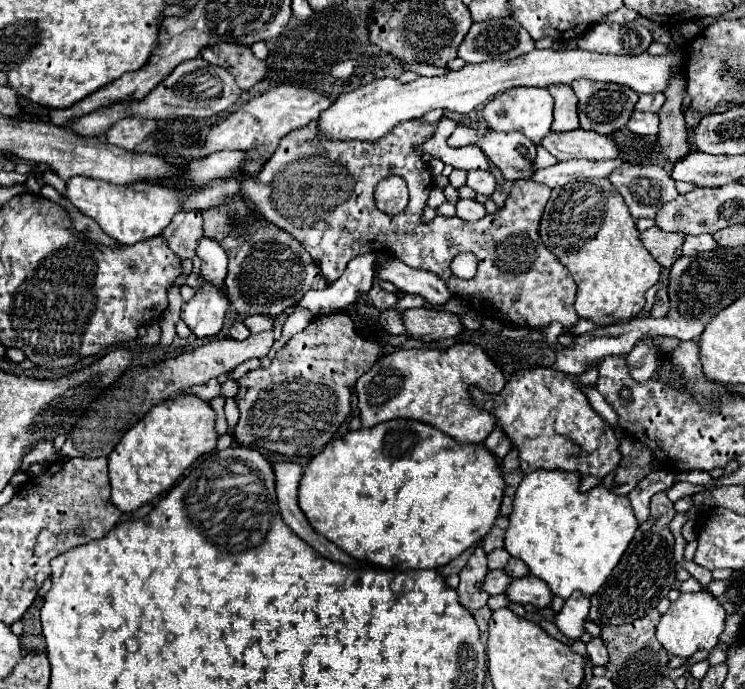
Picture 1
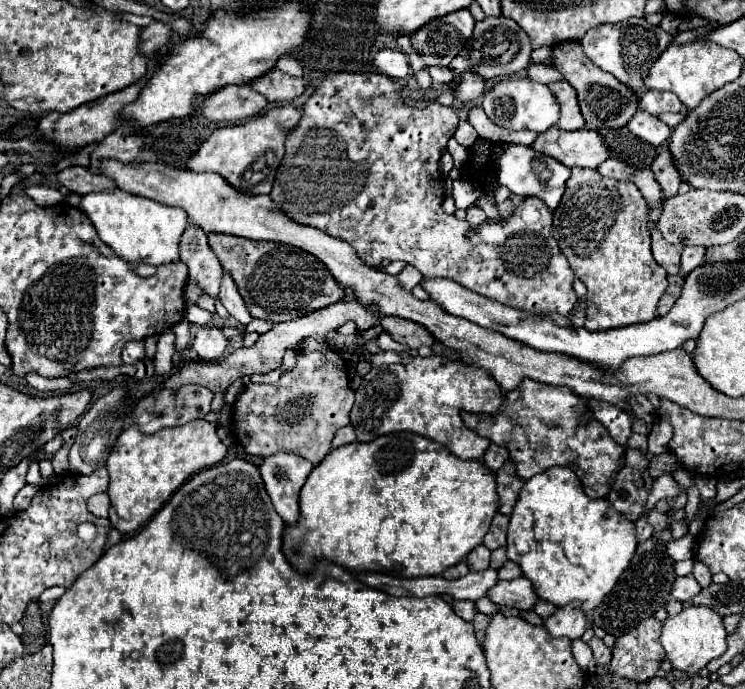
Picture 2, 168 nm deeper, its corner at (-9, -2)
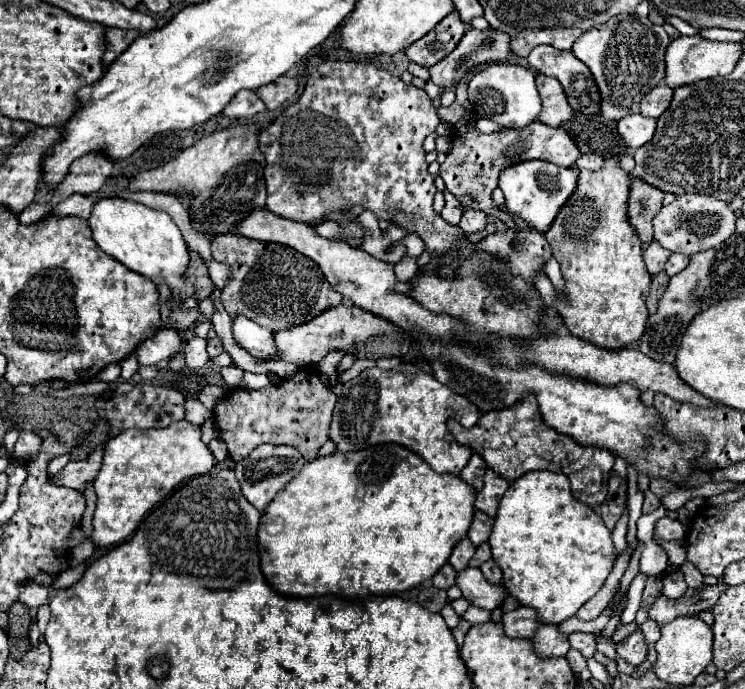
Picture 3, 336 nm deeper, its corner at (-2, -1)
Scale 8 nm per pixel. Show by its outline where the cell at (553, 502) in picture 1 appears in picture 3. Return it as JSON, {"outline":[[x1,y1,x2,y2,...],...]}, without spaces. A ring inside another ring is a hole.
{"outline":[[548,470,526,472,510,484,500,500,488,544,492,548,494,562,504,572,504,586,508,588,510,596,514,596,522,606,536,608,540,620,546,624,560,624,574,616,576,610,604,586,616,562,612,532,590,506,572,496,566,476]]}

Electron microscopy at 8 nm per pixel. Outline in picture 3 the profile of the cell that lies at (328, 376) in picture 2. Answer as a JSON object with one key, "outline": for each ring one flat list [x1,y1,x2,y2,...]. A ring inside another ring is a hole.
{"outline":[[310,366,296,370,296,374,288,376,280,384,268,384,260,390,232,390,214,408,214,420,234,462,248,458,256,446,266,442,294,446,306,460,314,460,318,458,322,444,328,440,336,402,338,396,326,386,326,382,320,378,320,372]]}

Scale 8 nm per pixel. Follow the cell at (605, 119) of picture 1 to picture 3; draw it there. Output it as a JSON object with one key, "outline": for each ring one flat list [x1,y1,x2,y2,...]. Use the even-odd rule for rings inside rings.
{"outline":[[536,46,528,54,528,64,544,74,544,76,554,76,566,96,568,104,572,106,574,112,594,116,600,112,600,90,596,82,592,80,592,72,572,56,570,50,556,50,552,46]]}

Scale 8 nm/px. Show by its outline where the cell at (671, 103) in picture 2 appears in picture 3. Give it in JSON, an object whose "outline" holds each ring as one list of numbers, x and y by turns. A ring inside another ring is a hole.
{"outline":[[666,84,656,86,652,92,648,92,648,96,644,96,644,100,640,104,642,116,660,118,668,110,668,106,672,102,672,94,674,94,674,90,668,88]]}

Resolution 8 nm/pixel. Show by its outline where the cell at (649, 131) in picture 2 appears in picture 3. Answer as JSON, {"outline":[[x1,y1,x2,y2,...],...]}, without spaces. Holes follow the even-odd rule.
{"outline":[[642,114,626,116,626,118,618,120,618,132,624,138,624,142,636,150,652,140,652,136,656,132,656,120,644,118]]}

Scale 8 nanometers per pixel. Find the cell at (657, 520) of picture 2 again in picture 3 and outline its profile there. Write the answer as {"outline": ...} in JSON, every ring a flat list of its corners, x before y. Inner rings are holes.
{"outline":[[668,516,660,518,656,522,656,526,654,526,654,538,658,538,658,540,664,540,664,542,668,542,668,540,682,540,684,536,686,536,684,526,678,520,672,520]]}

